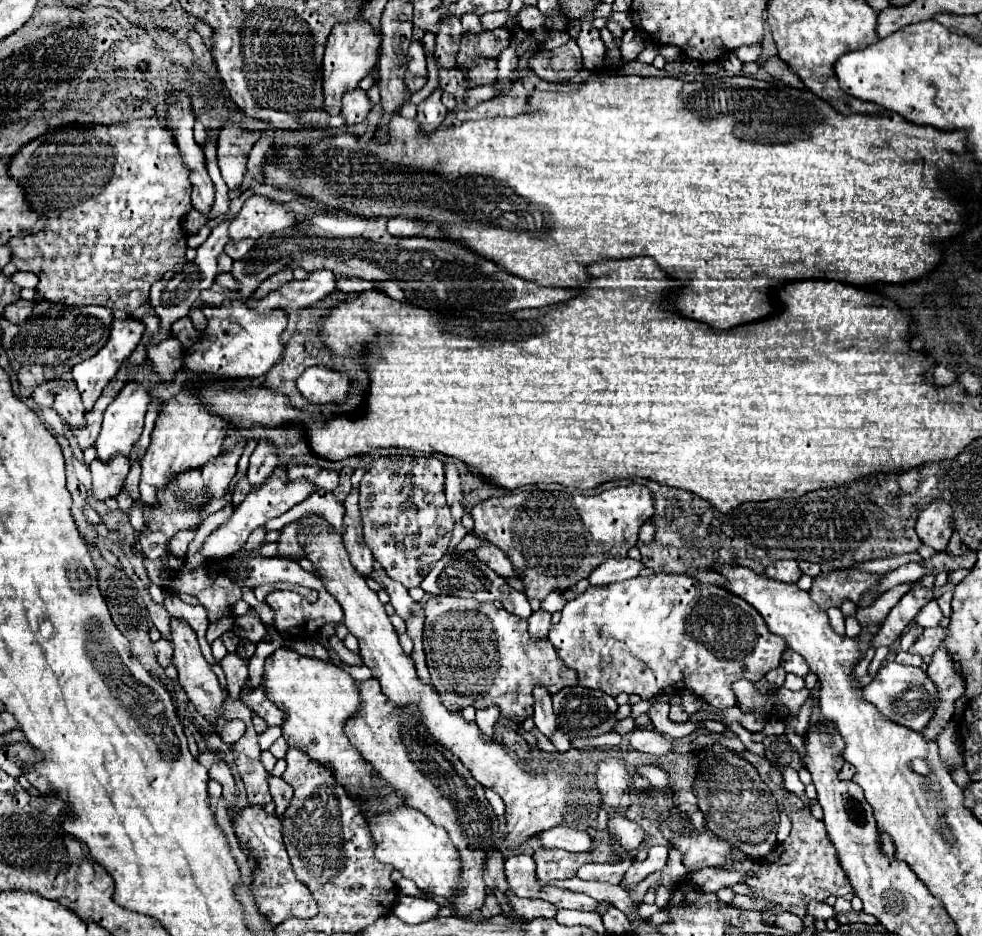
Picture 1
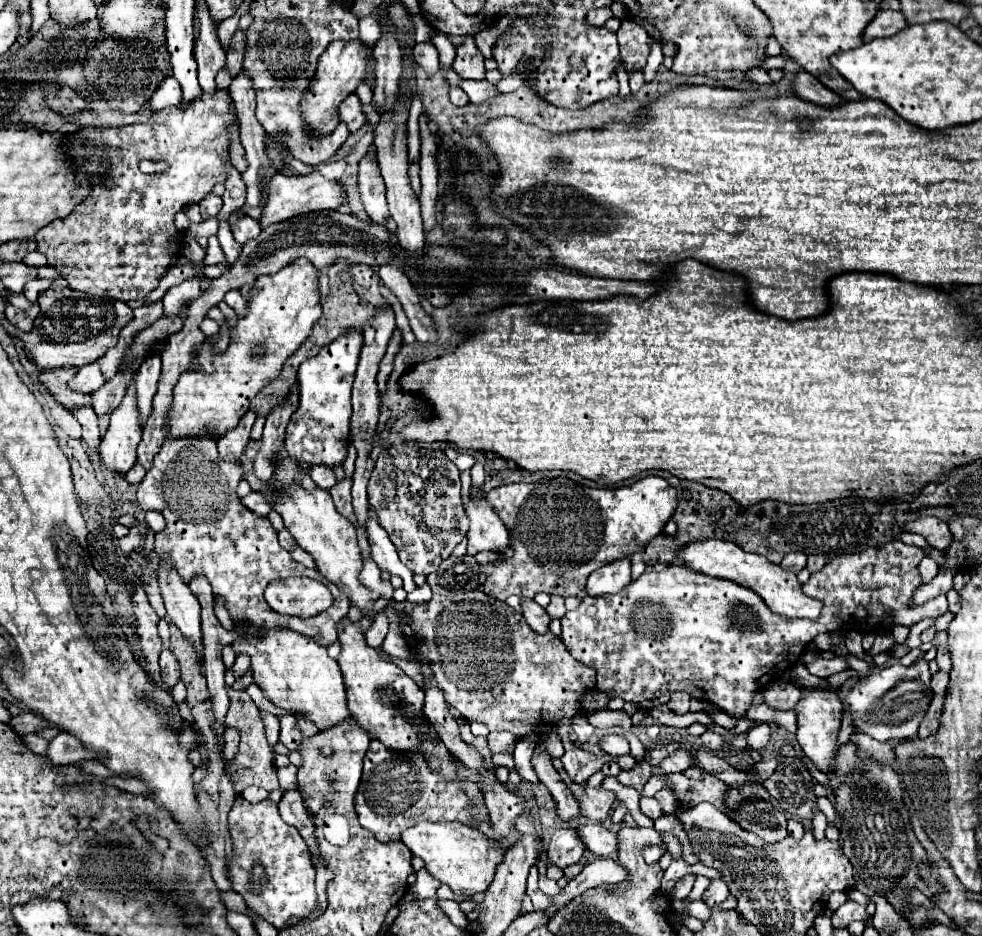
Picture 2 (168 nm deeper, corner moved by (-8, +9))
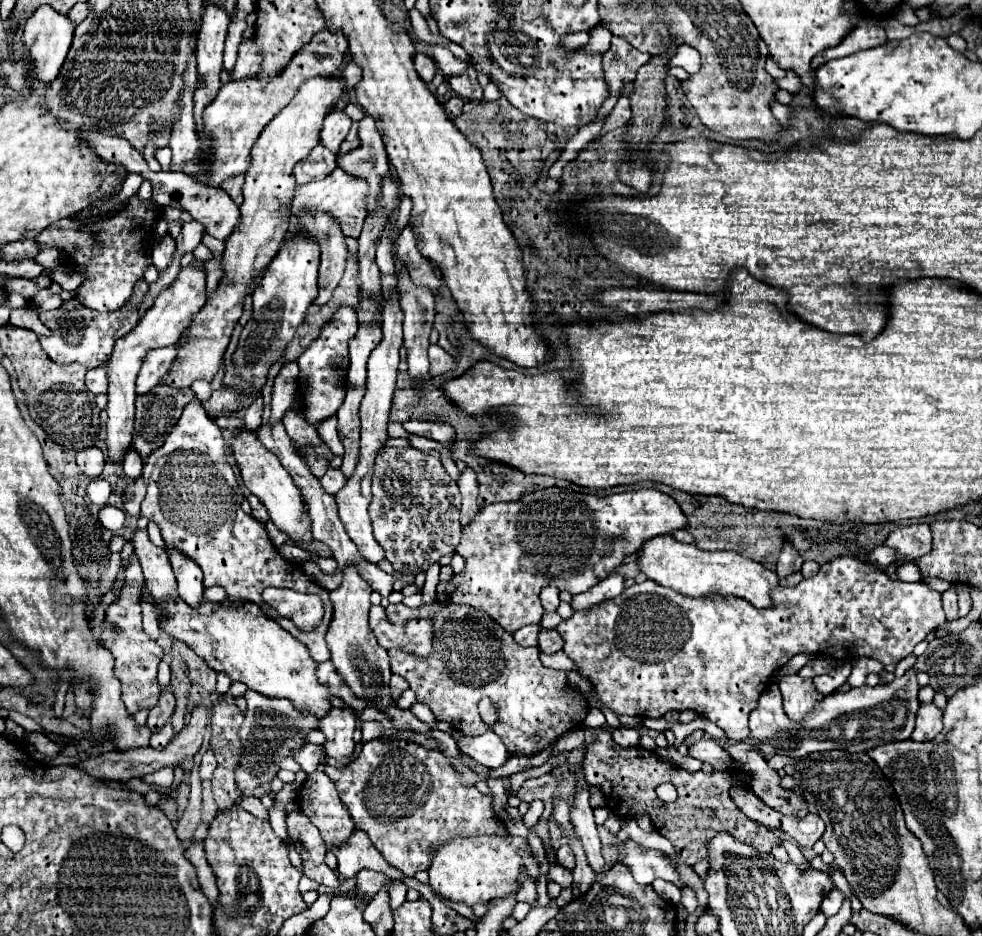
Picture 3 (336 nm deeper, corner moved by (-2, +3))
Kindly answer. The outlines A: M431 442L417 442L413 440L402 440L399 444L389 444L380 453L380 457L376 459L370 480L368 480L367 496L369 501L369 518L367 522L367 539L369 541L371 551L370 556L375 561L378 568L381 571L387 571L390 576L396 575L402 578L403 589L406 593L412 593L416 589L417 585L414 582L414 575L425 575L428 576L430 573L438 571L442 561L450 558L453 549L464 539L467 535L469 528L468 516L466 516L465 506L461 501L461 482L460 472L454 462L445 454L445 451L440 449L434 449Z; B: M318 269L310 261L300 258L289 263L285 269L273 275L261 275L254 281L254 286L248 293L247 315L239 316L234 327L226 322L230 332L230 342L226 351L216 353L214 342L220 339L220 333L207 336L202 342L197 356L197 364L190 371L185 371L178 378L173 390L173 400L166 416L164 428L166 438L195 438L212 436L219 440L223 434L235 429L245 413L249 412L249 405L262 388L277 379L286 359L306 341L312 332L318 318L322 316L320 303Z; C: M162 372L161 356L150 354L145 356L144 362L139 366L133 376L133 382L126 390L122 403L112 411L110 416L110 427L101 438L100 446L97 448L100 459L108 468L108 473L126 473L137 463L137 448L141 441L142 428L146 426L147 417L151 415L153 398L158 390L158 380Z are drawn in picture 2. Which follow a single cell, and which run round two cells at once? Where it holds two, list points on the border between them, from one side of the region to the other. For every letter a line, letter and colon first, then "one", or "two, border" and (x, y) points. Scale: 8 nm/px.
A: two, border (371, 509), (399, 558), (415, 573)
B: one
C: two, border (133, 381), (138, 425), (141, 428)

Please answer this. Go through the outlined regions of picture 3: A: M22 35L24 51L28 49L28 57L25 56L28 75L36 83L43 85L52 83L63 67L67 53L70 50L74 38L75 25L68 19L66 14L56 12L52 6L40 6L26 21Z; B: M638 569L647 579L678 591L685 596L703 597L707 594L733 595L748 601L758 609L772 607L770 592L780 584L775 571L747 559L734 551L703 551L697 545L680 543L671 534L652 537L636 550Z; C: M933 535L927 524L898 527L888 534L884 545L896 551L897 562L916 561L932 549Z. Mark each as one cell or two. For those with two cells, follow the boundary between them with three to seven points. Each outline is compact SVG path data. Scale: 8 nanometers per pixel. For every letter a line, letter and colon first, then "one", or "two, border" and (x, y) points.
A: one
B: one
C: one

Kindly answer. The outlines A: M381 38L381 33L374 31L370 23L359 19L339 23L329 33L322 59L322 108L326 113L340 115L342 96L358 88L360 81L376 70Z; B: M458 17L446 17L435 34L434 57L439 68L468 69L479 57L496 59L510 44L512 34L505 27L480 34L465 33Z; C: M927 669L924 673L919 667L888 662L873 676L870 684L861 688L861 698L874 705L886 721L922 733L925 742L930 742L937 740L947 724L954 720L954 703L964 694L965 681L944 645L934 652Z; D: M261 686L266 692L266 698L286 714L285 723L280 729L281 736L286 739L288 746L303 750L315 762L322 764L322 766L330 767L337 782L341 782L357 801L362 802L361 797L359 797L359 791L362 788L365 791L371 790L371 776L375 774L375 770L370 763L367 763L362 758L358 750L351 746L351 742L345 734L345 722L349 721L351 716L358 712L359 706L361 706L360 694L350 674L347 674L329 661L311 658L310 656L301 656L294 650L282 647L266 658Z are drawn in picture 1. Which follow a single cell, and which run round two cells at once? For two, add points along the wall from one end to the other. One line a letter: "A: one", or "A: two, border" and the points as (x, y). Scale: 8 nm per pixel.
A: one
B: two, border (465, 33), (461, 38), (456, 57), (456, 65), (458, 67)
C: two, border (927, 673), (937, 690), (938, 702), (933, 715), (921, 732)
D: one

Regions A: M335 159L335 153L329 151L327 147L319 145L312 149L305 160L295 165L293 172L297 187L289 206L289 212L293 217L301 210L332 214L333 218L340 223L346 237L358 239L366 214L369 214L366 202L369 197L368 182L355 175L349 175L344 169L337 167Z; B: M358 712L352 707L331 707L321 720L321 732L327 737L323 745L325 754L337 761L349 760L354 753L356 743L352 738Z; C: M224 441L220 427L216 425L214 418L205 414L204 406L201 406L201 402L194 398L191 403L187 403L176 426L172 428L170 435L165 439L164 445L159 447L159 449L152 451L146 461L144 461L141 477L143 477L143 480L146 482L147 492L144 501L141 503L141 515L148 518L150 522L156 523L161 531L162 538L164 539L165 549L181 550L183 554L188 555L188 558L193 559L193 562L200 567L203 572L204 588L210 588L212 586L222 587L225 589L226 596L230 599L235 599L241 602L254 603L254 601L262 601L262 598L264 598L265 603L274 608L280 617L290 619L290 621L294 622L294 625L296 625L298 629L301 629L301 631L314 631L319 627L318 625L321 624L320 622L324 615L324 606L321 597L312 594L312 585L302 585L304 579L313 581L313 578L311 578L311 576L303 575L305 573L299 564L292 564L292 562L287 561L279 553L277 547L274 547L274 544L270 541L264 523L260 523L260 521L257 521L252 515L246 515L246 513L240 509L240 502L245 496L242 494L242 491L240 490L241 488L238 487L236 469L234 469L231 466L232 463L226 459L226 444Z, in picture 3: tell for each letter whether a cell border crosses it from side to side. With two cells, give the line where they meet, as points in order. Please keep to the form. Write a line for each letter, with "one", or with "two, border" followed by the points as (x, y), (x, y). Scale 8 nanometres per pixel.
A: two, border (336, 165), (322, 179), (315, 179), (297, 186)
B: one
C: two, border (311, 594), (287, 587), (269, 586), (261, 593), (262, 597)

